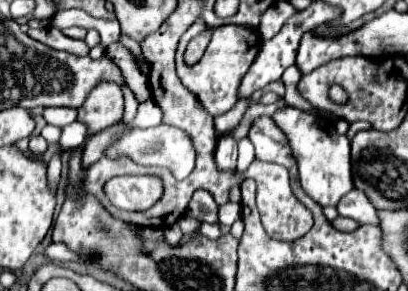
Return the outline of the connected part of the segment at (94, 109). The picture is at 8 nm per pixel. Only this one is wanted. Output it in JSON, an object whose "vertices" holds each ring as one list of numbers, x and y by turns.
{"vertices":[[102,81,78,109,78,121,88,125,88,135,102,131,118,121,124,115,124,97,120,86]]}

